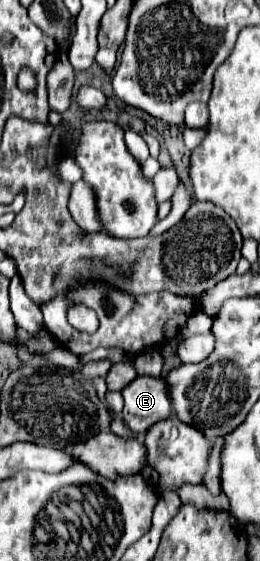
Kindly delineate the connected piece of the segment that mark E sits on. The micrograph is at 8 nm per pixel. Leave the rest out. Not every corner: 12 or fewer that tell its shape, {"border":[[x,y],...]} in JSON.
{"border":[[138,376],[124,390],[124,422],[144,434],[170,416],[162,378]]}

